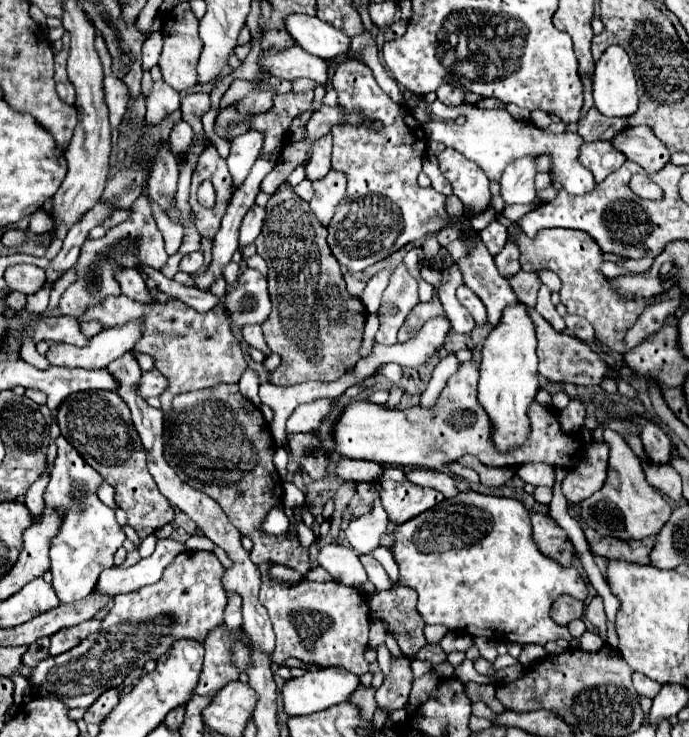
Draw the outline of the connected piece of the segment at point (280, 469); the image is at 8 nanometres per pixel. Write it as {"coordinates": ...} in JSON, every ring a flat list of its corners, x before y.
{"coordinates":[[276,447,274,451,273,462,280,479,282,482,286,483,288,452,284,447]]}

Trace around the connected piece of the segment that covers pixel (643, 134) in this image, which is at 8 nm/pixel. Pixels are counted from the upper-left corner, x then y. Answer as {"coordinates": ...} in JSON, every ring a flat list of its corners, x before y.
{"coordinates":[[646,125,624,129,610,143,648,173,656,173,670,161,670,151]]}

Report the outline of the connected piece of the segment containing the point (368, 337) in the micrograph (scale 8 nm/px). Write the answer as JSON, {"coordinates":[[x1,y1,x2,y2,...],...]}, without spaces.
{"coordinates":[[372,313,372,315,368,315,368,319,366,319,366,327,364,327,364,341,362,341,362,347,360,347,362,357,366,357,368,351,372,349,376,331,378,331,378,317,376,317,376,313]]}

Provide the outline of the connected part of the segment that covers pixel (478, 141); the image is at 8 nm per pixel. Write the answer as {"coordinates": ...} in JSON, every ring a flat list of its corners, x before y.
{"coordinates":[[468,107,468,117,462,125,450,123,450,121,430,121,430,125,424,127,426,137,430,135,432,141,444,143,446,147,452,147,466,155,470,161,478,163,480,169,484,169,486,177,490,181,498,183,498,177,502,177,502,171,506,165,516,161,518,157,524,155,552,155,552,171,558,169,558,181,568,193,574,195,584,195,590,193,596,187,594,175,578,163,578,149,582,145,582,137,578,133,552,133,546,129,536,127,532,121,516,121,506,109,478,109,478,107]]}

